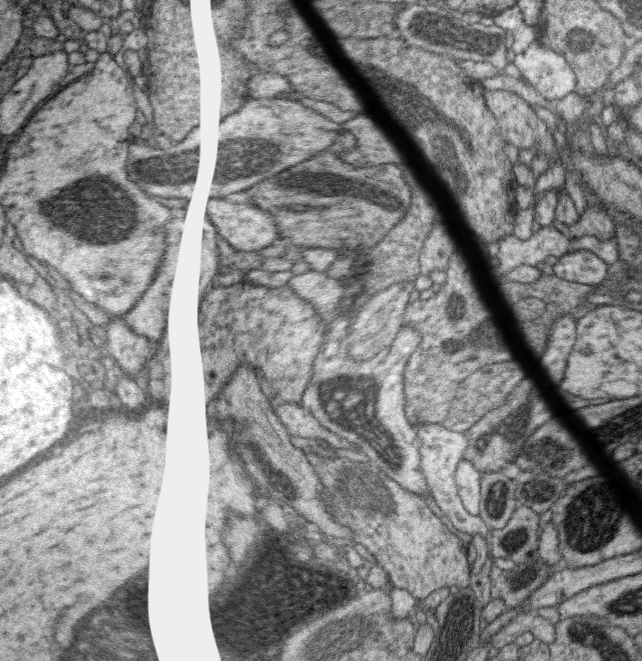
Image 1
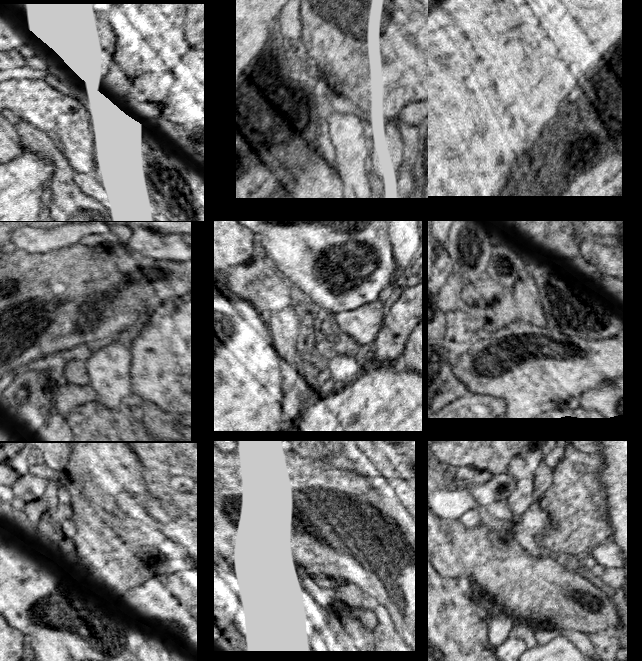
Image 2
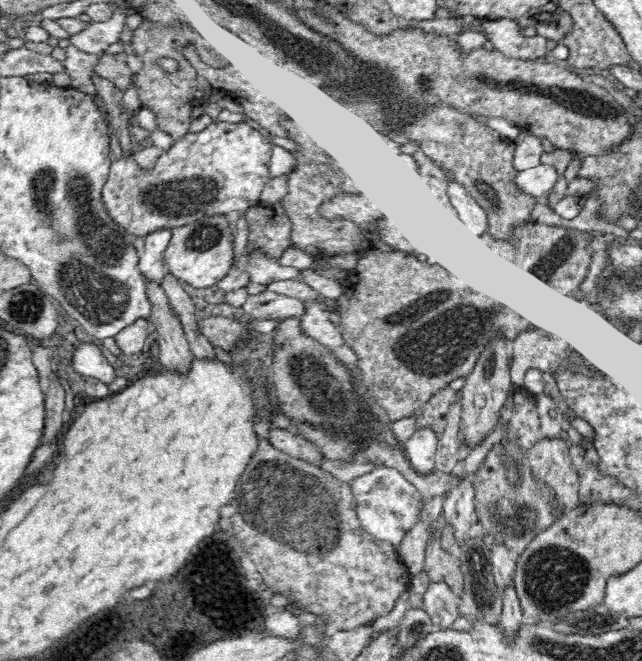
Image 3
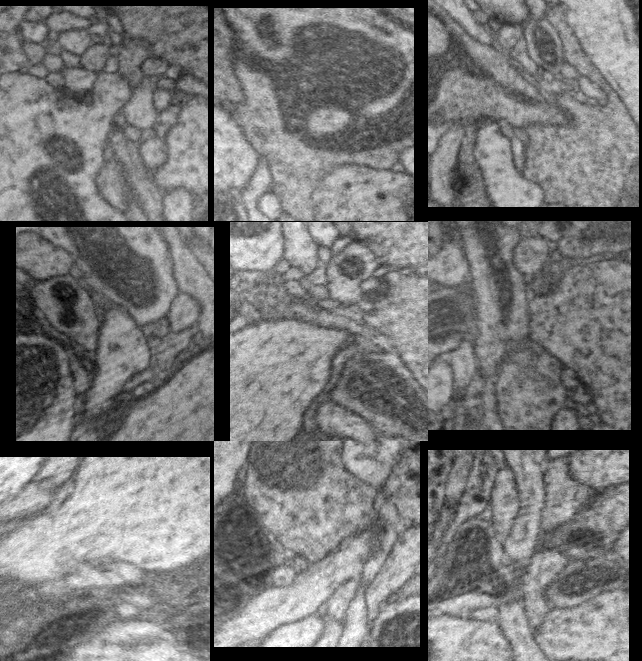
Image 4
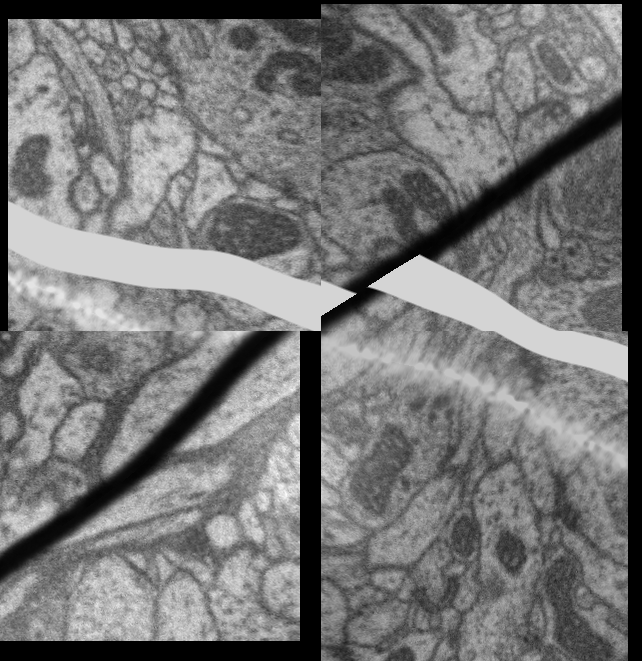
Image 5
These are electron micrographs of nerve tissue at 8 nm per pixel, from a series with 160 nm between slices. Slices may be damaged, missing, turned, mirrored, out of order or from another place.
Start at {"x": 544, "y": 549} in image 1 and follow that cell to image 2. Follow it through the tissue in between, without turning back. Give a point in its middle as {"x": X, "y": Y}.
{"x": 526, "y": 296}

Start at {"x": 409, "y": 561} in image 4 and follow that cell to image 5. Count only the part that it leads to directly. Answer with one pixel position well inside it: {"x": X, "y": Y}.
{"x": 608, "y": 165}

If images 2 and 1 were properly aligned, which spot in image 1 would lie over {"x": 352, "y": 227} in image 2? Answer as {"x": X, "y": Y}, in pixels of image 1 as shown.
{"x": 106, "y": 235}

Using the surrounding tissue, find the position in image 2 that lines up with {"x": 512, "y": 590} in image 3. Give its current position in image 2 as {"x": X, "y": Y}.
{"x": 541, "y": 300}

